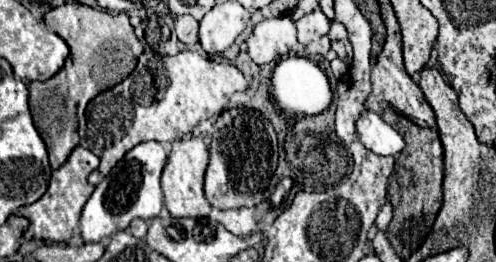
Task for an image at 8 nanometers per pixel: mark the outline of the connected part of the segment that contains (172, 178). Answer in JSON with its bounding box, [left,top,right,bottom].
[161,138,211,218]

